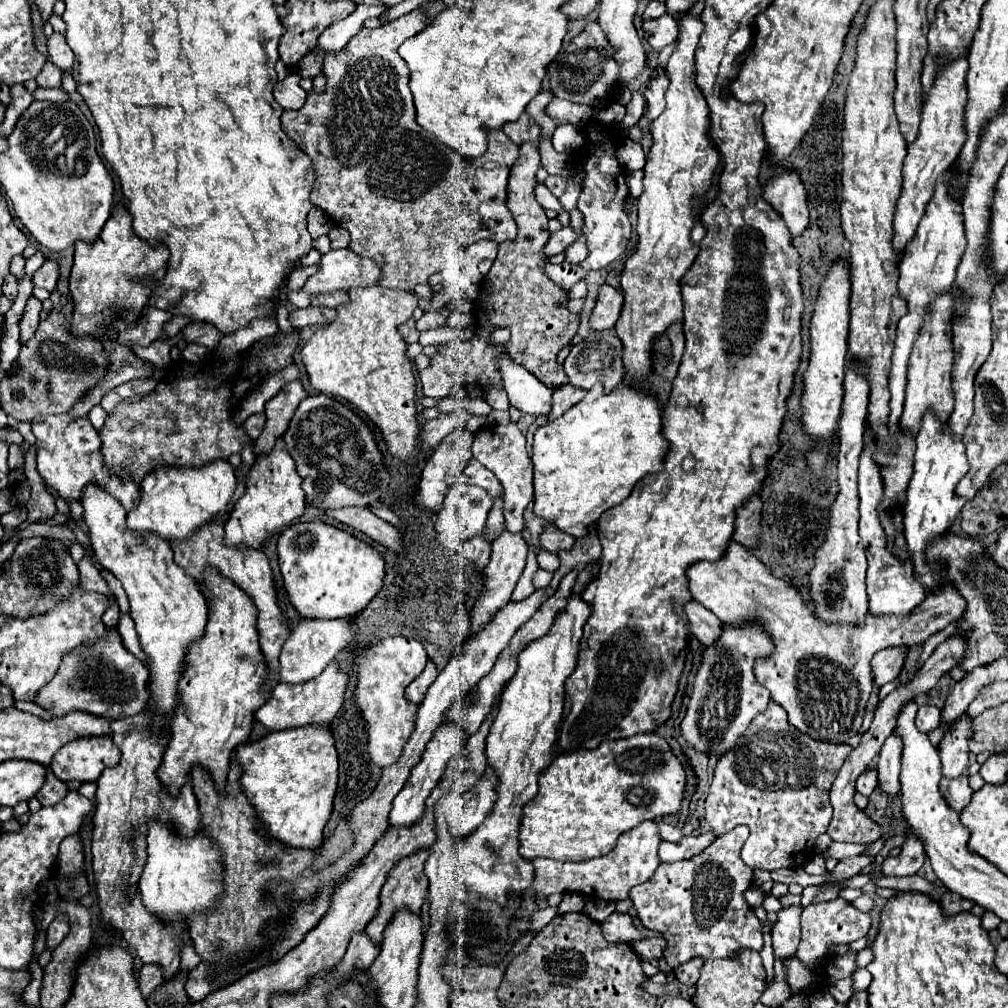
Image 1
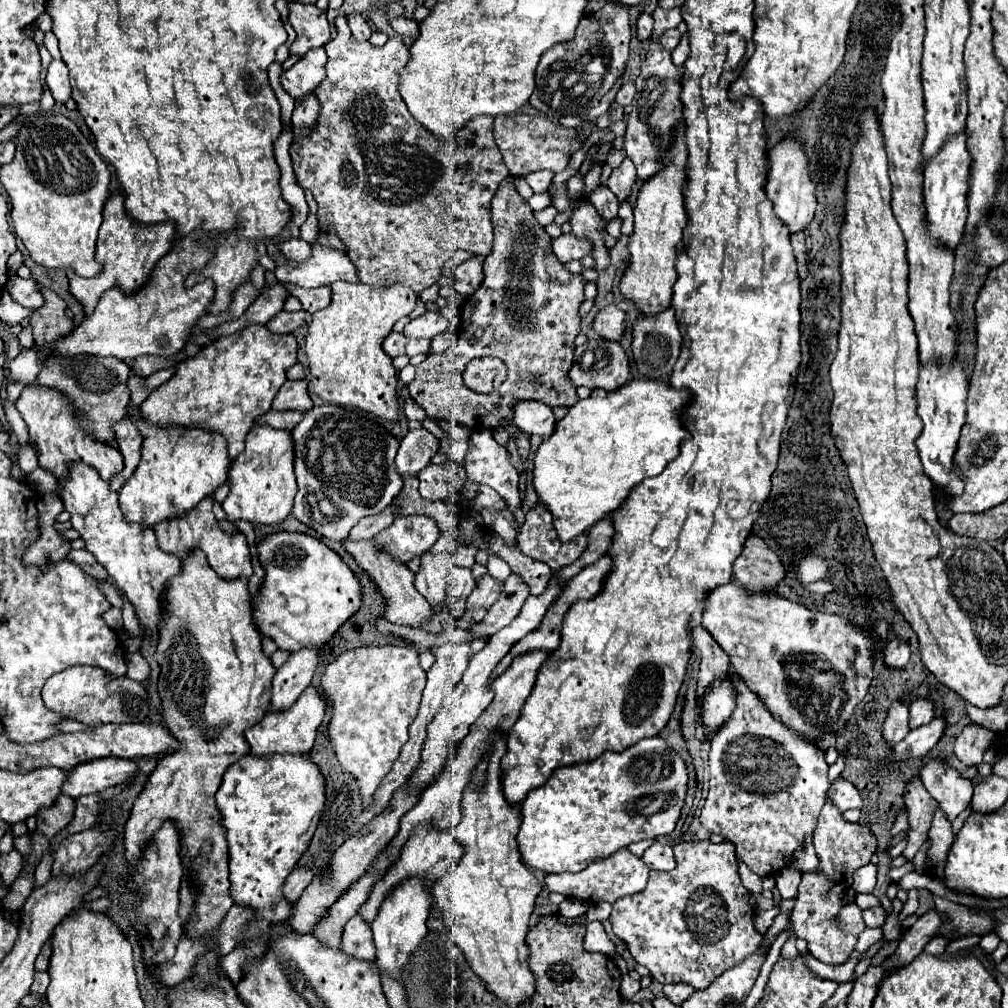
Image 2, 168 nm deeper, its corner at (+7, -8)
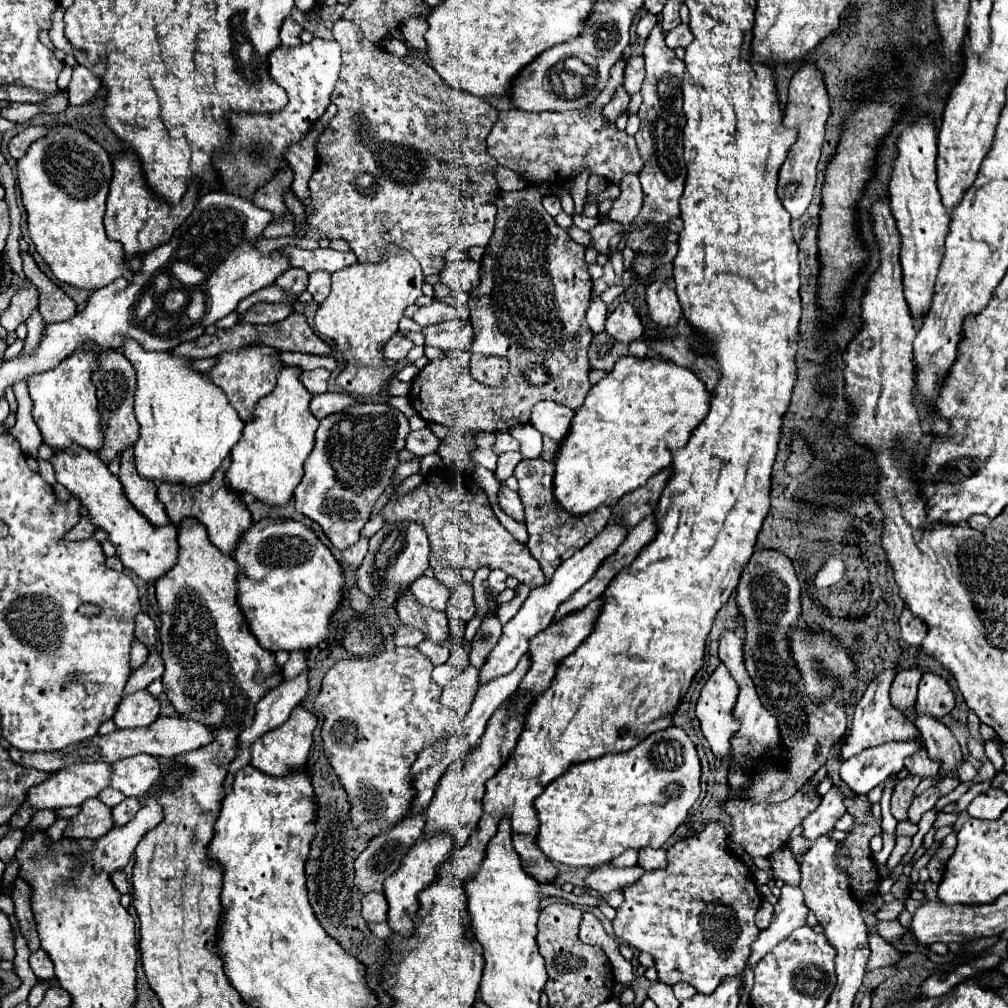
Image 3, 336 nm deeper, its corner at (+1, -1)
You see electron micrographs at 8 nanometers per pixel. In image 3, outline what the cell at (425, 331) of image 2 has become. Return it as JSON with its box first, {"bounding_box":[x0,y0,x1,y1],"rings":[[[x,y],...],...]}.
{"bounding_box":[413,301,457,327],"rings":[[[433,301],[431,305],[419,307],[419,311],[413,315],[413,321],[417,321],[421,327],[429,327],[441,321],[449,321],[457,317],[457,309],[439,301]]]}

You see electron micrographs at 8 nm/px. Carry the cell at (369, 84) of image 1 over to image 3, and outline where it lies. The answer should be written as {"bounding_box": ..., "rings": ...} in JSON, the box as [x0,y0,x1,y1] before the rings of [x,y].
{"bounding_box":[309,19,499,277],"rings":[[[339,19],[333,27],[333,37],[343,49],[343,65],[341,65],[339,81],[331,93],[331,101],[339,107],[339,111],[329,121],[329,125],[325,127],[325,131],[321,133],[321,137],[317,139],[317,145],[315,145],[319,163],[317,163],[317,171],[313,173],[313,177],[309,181],[311,205],[313,205],[313,213],[309,217],[309,231],[313,237],[327,237],[327,239],[343,237],[351,245],[351,251],[357,255],[357,259],[361,263],[379,263],[381,259],[385,259],[387,249],[391,245],[395,245],[395,247],[407,249],[419,261],[425,277],[441,273],[441,269],[445,265],[445,253],[449,247],[463,247],[465,251],[473,245],[485,247],[493,235],[495,213],[497,213],[495,199],[499,195],[499,185],[495,181],[497,161],[487,155],[487,135],[491,131],[491,125],[497,121],[497,109],[481,97],[465,95],[465,93],[455,91],[449,85],[445,85],[439,79],[439,75],[429,67],[429,63],[425,63],[425,59],[419,59],[419,55],[415,55],[413,49],[409,49],[409,53],[405,57],[397,57],[397,55],[385,51],[383,47],[367,41],[361,35],[361,29],[351,21]]]}

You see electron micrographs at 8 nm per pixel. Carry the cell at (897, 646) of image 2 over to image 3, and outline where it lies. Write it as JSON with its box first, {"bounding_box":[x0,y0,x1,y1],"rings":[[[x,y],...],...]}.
{"bounding_box":[899,609,925,647],"rings":[[[909,609],[903,611],[901,619],[899,619],[899,625],[901,625],[901,637],[907,645],[915,645],[919,647],[923,637],[925,637],[925,623],[921,623],[921,619],[917,619],[915,615],[911,615]]]}

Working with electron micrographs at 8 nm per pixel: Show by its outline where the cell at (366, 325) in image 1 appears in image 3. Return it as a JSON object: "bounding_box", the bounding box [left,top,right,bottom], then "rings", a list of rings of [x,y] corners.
{"bounding_box":[315,247,423,397],"rings":[[[397,247],[377,265],[355,263],[331,277],[331,293],[315,313],[315,327],[321,337],[333,339],[337,353],[345,359],[343,371],[337,375],[337,385],[353,397],[375,397],[397,373],[397,361],[383,355],[385,343],[397,333],[399,319],[405,307],[413,305],[423,293],[423,273],[417,259]]]}

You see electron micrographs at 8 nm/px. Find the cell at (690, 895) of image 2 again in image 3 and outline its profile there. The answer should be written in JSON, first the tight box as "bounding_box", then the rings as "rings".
{"bounding_box":[613,823,761,993],"rings":[[[709,823],[701,833],[677,841],[667,849],[669,867],[647,871],[641,881],[623,889],[625,901],[617,909],[613,929],[627,945],[653,955],[659,981],[675,985],[679,981],[691,983],[699,993],[713,993],[721,979],[735,975],[745,967],[751,943],[757,937],[755,913],[761,905],[761,895],[751,871],[739,857],[727,849],[727,831],[723,823]]]}

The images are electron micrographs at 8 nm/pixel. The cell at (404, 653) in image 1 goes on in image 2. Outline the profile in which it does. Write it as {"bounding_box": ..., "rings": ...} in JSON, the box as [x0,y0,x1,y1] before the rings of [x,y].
{"bounding_box":[321,646,425,808],"rings":[[[367,646],[367,648],[355,648],[343,652],[339,658],[335,658],[323,678],[321,686],[325,696],[331,700],[331,720],[329,720],[329,742],[335,750],[335,756],[343,770],[349,770],[349,774],[359,782],[359,794],[363,800],[363,808],[371,806],[373,792],[389,774],[393,768],[393,762],[397,760],[401,746],[407,742],[407,728],[415,720],[419,712],[421,692],[425,686],[425,670],[419,666],[417,650],[405,648],[405,646]]]}

